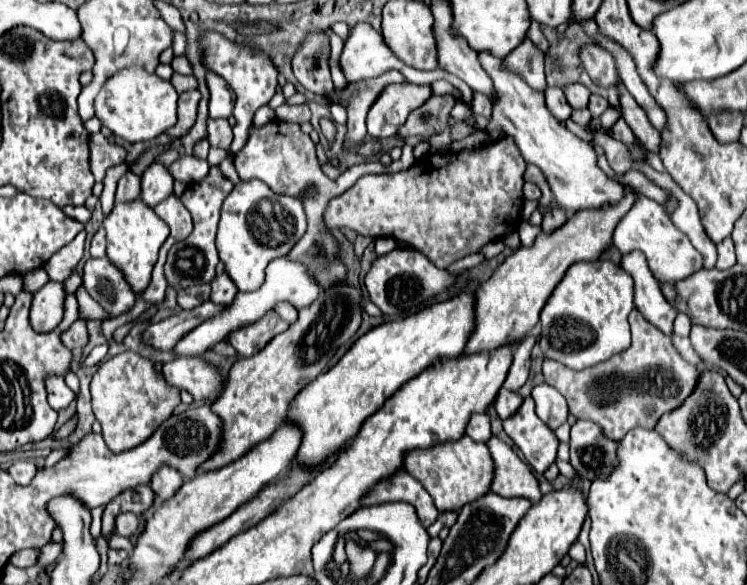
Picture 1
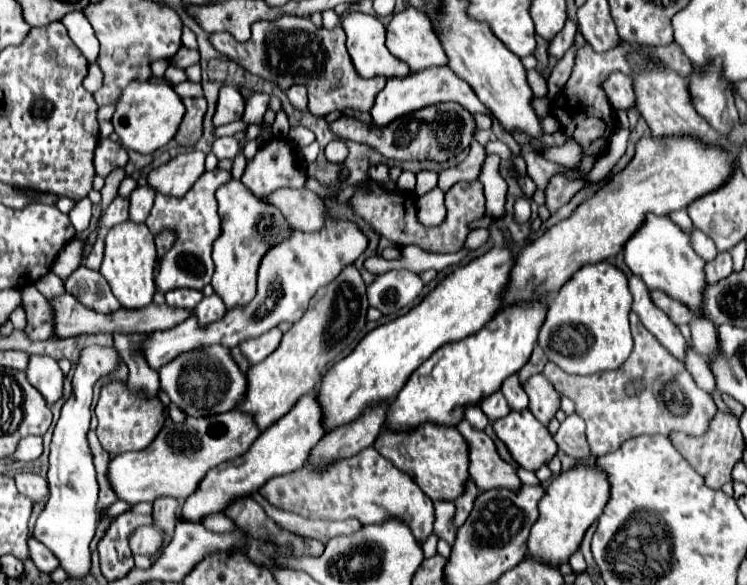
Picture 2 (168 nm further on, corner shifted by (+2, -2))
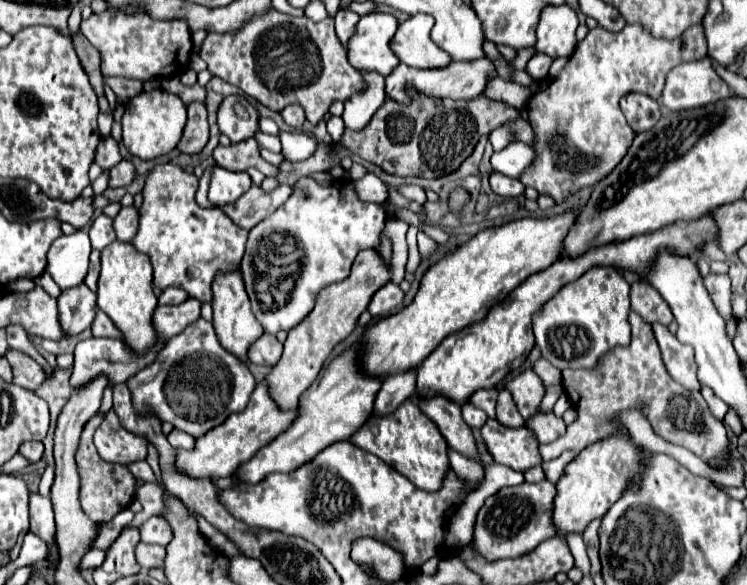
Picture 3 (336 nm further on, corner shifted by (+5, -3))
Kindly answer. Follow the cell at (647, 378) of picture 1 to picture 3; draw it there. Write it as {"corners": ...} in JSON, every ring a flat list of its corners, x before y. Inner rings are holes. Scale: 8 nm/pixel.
{"corners":[[629,312,629,324,633,332,629,348,615,348,595,370,567,368,563,372,563,390,577,410,577,420,567,426,565,436,539,448,543,460,553,460,565,450,579,454,583,448,615,434,631,438,629,430,617,416,629,408,637,408,663,440,685,446,709,466,717,466,715,456,727,452,727,430,723,422,709,412,709,406,699,392,687,390,669,376,649,324,635,312]]}

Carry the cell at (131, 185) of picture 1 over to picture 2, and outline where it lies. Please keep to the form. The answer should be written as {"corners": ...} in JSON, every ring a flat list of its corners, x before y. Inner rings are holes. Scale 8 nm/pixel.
{"corners":[[116,197,112,201,112,205,108,209,102,211,100,215,100,229,98,229,98,237,106,235,104,231,112,229,114,225,118,223,124,223,128,219,128,199,122,199,122,197]]}

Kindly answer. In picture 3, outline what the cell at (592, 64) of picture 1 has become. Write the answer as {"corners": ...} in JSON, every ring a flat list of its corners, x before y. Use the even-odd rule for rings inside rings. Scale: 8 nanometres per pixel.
{"corners":[[629,92,627,96,623,96,619,100,619,106,621,106,629,126,635,132,645,132,645,130,653,128,653,124,657,124,657,120,661,118,659,102,645,96,645,94]]}

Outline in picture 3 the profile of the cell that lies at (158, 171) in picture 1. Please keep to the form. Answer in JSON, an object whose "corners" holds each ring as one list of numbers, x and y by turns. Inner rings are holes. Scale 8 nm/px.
{"corners":[[123,206,113,220,113,228,115,228,117,240,131,242,139,228,139,210,135,206]]}

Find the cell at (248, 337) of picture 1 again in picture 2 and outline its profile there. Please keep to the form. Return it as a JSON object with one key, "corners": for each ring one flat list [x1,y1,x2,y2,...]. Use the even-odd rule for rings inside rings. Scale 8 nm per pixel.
{"corners":[[276,327,256,339,248,339,246,343,240,343,240,349,248,357,248,361,252,365,256,365,256,363,264,361,270,353,276,351,276,347,280,345,280,339,282,339,282,331]]}

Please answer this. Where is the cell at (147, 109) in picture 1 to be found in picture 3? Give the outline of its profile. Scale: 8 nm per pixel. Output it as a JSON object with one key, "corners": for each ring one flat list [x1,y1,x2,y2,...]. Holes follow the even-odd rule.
{"corners":[[165,90,141,92,125,104,125,112,121,118,123,146,141,160,153,160,161,154,171,152,177,146,185,122,187,122,187,106,181,102,179,96]]}

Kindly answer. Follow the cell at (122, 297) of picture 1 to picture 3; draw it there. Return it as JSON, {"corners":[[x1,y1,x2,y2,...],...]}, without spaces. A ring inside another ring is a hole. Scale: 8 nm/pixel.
{"corners":[[79,284,75,288,63,290,57,300,61,324,65,324,69,336,79,334,93,324,97,316,97,292,89,290,85,284]]}

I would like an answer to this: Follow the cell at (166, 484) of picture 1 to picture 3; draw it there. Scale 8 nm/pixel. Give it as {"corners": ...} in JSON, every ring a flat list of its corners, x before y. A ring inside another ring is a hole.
{"corners":[[151,516,141,524,141,542,167,546,173,538,171,524,163,516]]}

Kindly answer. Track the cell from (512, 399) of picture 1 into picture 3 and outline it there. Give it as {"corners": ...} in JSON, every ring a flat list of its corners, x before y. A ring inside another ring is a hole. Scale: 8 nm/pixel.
{"corners":[[497,388,493,390,477,390,471,400,469,400,473,406,481,408,483,412,487,412,489,418,495,418,495,402,497,402]]}

